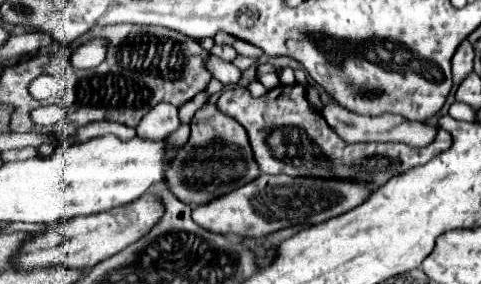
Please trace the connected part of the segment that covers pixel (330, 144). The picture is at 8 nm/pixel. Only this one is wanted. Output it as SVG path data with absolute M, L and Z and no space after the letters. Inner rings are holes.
M278 85L262 97L252 97L246 87L230 87L218 97L218 109L236 119L248 133L254 159L262 173L286 173L294 177L338 177L366 179L384 185L390 177L404 173L416 165L428 163L438 153L450 149L450 133L438 131L438 137L428 147L408 147L404 143L344 143L306 101L302 85Z

